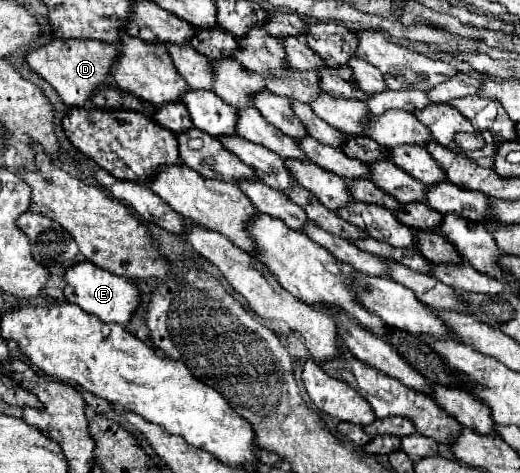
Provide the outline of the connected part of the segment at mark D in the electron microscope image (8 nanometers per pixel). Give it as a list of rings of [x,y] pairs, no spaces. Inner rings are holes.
[[[52,39],[46,47],[26,55],[32,71],[44,77],[68,107],[84,107],[96,89],[108,83],[112,65],[118,61],[118,49],[94,39]]]

